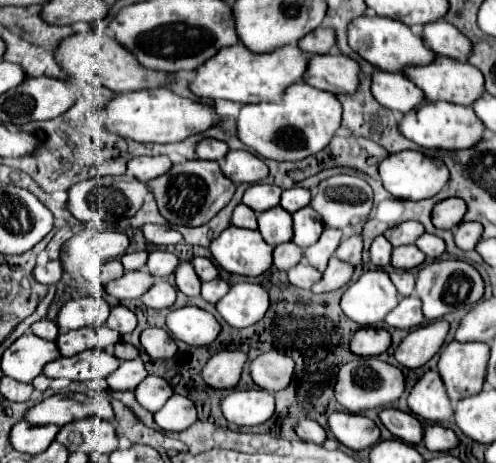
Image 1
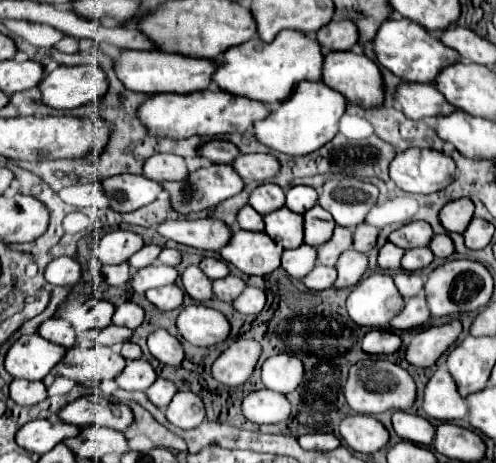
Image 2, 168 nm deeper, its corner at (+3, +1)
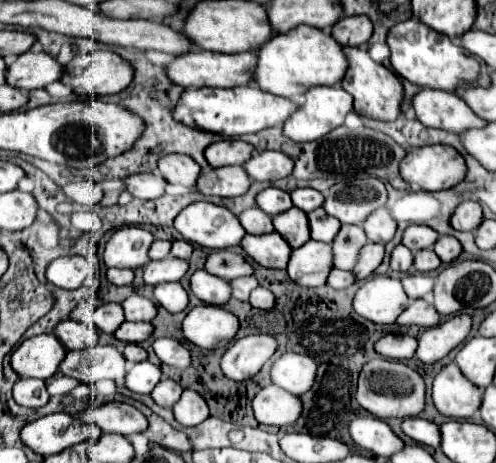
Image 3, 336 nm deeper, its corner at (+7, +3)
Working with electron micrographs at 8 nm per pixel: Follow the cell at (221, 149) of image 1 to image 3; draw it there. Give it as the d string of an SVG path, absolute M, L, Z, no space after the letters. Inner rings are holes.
M221 140L205 150L205 158L213 168L217 168L217 166L245 164L245 160L251 158L251 152L253 146L243 140Z

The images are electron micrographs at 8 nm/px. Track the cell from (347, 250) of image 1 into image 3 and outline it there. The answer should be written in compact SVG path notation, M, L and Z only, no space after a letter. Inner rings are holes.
M379 208L363 222L363 228L371 242L389 242L397 232L397 222L387 208Z

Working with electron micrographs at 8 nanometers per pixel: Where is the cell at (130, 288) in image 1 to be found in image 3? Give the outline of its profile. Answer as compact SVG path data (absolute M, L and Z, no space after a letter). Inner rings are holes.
M167 256L163 260L151 260L143 272L145 282L153 286L165 282L179 282L189 272L189 262L175 256Z

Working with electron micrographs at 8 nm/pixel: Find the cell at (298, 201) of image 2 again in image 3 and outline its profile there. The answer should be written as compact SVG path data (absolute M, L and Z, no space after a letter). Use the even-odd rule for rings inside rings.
M297 188L291 192L291 200L297 208L301 208L303 212L311 212L315 208L321 208L325 202L325 196L313 188Z

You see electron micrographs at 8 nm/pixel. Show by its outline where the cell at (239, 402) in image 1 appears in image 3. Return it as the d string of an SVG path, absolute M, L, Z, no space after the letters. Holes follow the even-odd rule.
M271 384L255 394L253 412L257 422L267 426L291 426L303 412L299 396L285 392L283 388Z

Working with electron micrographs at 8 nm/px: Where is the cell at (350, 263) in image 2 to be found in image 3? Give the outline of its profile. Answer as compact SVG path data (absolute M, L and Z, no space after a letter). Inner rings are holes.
M369 242L369 244L361 250L359 262L357 262L357 266L353 268L357 280L369 278L369 276L377 270L377 266L383 262L383 256L385 256L385 244L373 244L373 242Z

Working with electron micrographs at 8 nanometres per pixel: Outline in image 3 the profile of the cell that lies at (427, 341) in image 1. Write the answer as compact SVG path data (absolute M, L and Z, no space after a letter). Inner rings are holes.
M459 314L453 316L439 326L433 326L423 332L419 338L419 348L417 348L417 360L425 364L435 364L441 358L445 358L453 348L457 348L471 332L471 316L469 314Z

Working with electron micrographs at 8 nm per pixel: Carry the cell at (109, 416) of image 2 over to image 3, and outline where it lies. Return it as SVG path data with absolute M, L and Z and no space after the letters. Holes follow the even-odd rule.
M109 402L101 408L89 408L81 414L85 424L97 424L103 432L131 436L137 432L145 432L149 426L147 418L131 404L125 402Z

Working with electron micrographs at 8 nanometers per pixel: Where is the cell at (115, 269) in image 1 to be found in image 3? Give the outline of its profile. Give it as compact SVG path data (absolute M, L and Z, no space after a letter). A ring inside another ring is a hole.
M119 268L107 270L107 280L115 286L129 286L133 282L133 278L135 278L133 270L119 270Z

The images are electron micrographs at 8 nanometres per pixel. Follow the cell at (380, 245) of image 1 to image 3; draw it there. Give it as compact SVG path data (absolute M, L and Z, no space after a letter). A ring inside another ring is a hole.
M399 244L391 254L391 268L397 272L409 272L413 266L413 254L409 248Z

